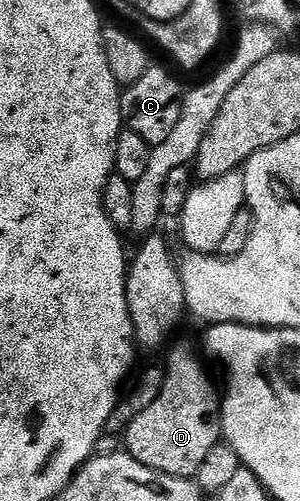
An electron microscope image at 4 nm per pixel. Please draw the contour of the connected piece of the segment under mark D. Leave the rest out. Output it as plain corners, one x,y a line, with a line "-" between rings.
173,346
166,351
167,366
163,370
161,392
157,400
153,400
153,404
127,426
125,450
133,460
157,472
194,479
201,464
205,464
205,456
209,456
209,452
221,442
219,394
202,360
187,346

